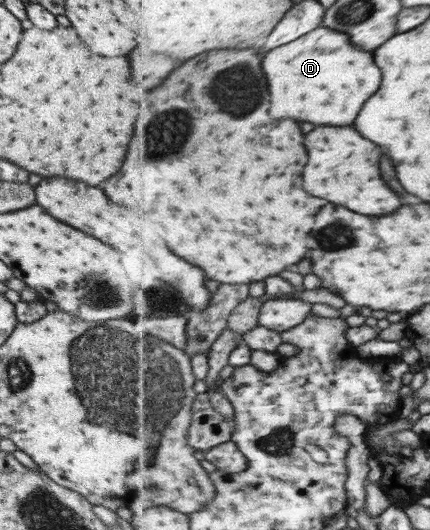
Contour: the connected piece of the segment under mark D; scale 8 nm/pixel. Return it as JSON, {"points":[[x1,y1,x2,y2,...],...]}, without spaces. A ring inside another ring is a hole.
{"points":[[321,26,307,36,271,50,263,64,273,92,273,118,295,118,319,126,351,126,355,124,363,104,381,88,381,68,375,64,373,54,351,44,349,34]]}

